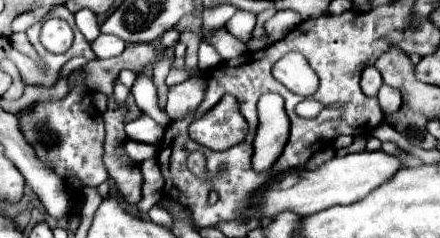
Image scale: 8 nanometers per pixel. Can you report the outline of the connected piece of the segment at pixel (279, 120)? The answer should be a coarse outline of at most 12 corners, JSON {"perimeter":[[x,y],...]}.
{"perimeter":[[280,94],[258,100],[252,166],[268,170],[286,146],[290,120]]}

